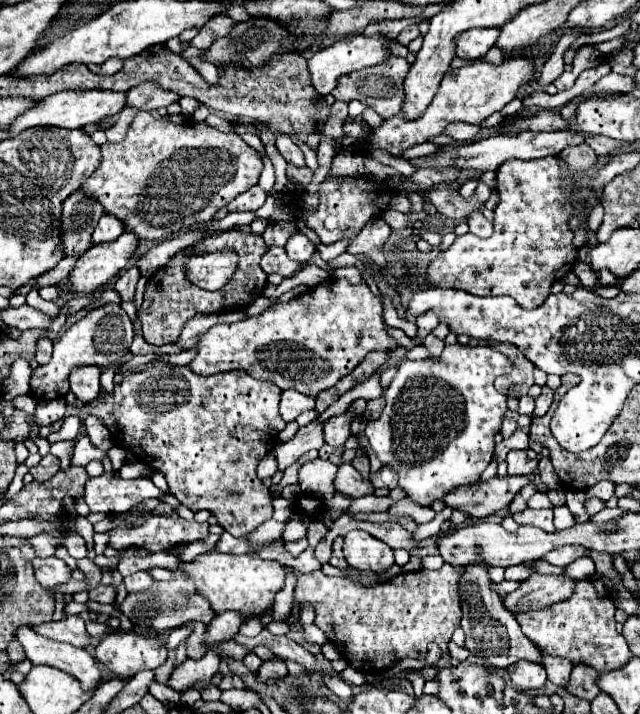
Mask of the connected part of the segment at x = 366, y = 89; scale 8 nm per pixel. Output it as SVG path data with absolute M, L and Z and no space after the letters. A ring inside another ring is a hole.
M390 56L384 62L380 62L378 66L370 66L370 68L362 68L356 70L354 74L346 74L338 80L338 86L332 90L332 96L336 100L342 102L350 102L350 100L360 100L368 106L372 106L378 100L378 114L382 118L390 118L394 114L398 114L404 106L404 78L410 70L410 64L406 62L406 58L398 58L398 56Z

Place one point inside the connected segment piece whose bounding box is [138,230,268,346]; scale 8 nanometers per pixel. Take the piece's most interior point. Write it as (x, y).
(169, 301)

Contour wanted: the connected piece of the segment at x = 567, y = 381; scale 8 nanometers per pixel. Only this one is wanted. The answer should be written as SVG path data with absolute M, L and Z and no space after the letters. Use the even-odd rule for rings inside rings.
M567 373L561 376L561 385L556 392L554 392L554 402L558 402L558 398L562 398L564 394L572 387L580 382L580 378L572 373Z

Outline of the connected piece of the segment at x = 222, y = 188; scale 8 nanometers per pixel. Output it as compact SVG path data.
M138 112L128 126L126 138L118 144L102 144L100 152L100 166L82 182L80 190L96 198L104 206L106 214L116 216L124 224L126 232L132 232L142 240L168 240L182 230L190 230L192 226L212 220L212 216L230 200L258 184L264 168L258 152L238 134L218 132L184 114L156 120L150 116L150 112Z

